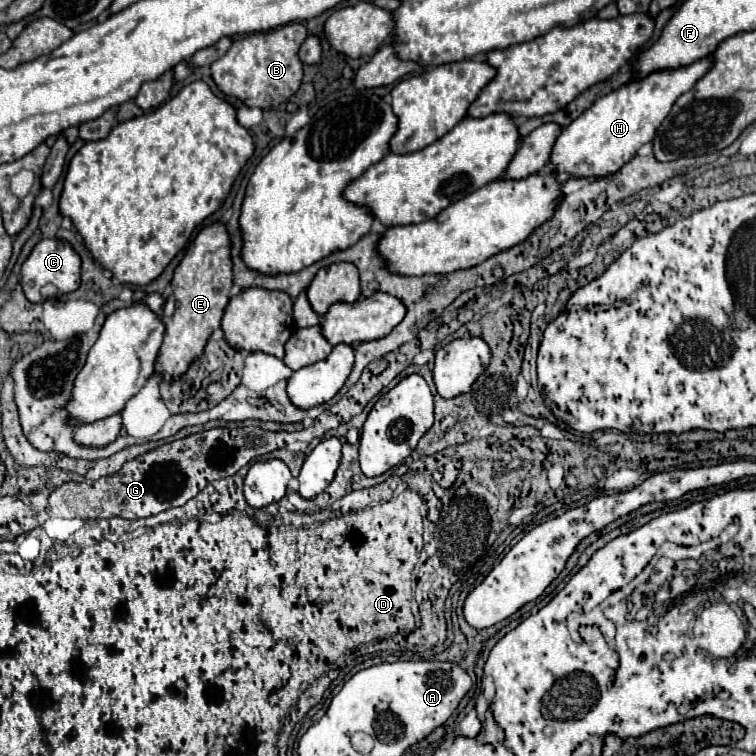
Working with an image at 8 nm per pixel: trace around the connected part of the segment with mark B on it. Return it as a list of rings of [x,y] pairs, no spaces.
[[[288,23],[274,31],[234,39],[228,53],[212,63],[212,79],[224,95],[236,97],[248,107],[278,107],[286,103],[300,87],[304,65],[298,59],[298,49],[306,35],[308,33],[302,23]]]

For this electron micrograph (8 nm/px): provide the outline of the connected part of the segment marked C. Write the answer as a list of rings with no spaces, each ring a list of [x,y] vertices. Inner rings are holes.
[[[42,239],[30,253],[30,257],[22,265],[22,287],[24,295],[32,303],[42,303],[46,297],[40,293],[40,289],[52,283],[56,285],[58,293],[72,293],[80,285],[80,257],[72,251],[72,247],[66,241],[60,239]]]

